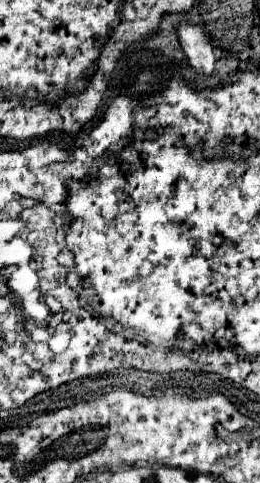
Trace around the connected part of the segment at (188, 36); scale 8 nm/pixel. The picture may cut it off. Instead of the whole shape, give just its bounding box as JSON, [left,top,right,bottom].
[177,23,215,79]

